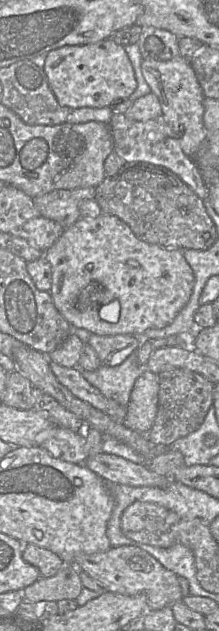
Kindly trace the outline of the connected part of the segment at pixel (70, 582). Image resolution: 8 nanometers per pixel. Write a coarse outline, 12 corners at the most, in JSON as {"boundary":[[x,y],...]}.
{"boundary":[[77,567],[26,587],[23,602],[76,600],[83,587]]}

